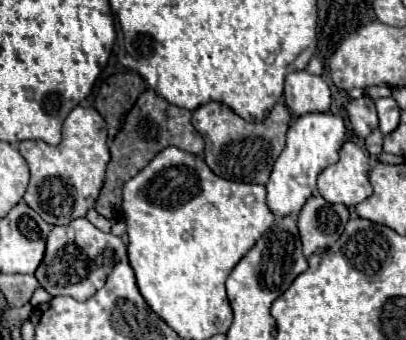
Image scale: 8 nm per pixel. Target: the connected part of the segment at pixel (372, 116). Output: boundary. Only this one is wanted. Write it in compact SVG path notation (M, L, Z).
M370 97L352 99L346 107L346 113L358 137L368 137L378 127L378 115L374 111L374 101Z

